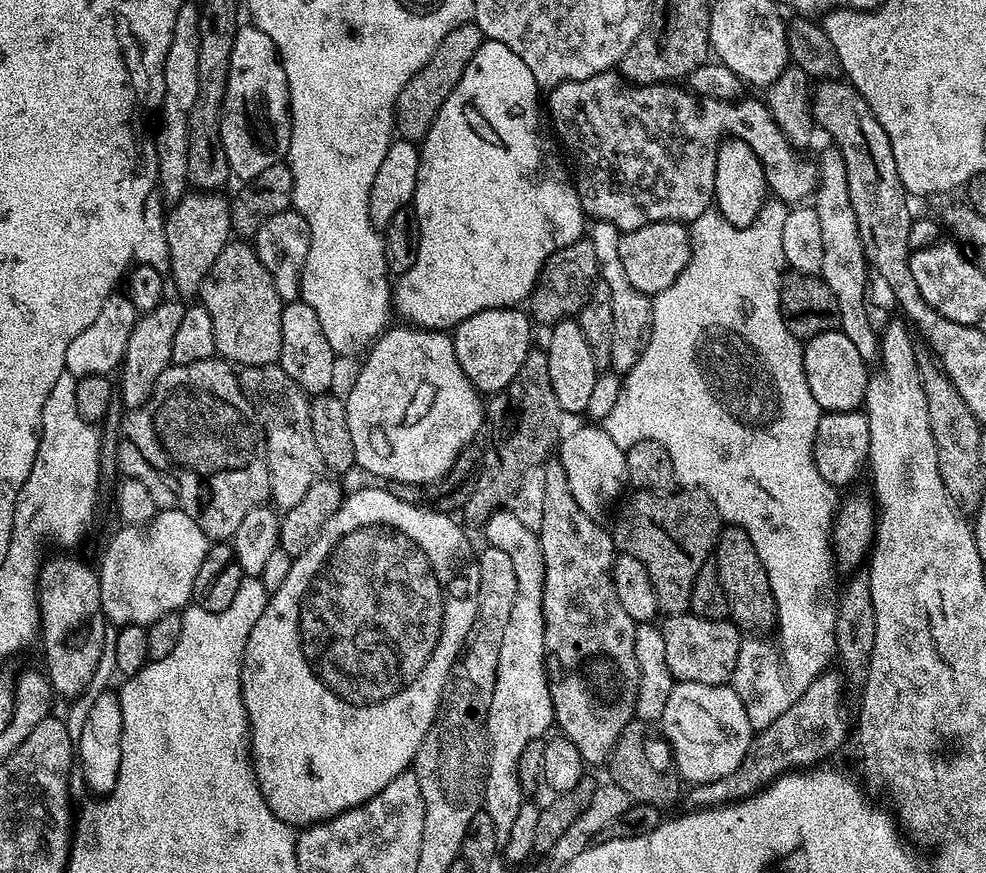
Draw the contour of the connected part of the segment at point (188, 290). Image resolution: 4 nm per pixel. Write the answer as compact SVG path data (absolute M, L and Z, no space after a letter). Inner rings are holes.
M189 190L184 197L175 201L167 209L164 217L166 230L166 246L170 246L170 284L177 288L184 298L195 297L199 293L202 282L214 266L214 258L222 254L228 245L232 231L232 210L227 199L223 200L220 192L202 192Z

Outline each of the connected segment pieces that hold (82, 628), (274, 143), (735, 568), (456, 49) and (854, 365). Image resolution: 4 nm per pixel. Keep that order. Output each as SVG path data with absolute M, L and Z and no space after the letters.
M56 556L53 560L45 559L40 569L40 583L38 585L38 624L42 629L42 640L44 636L44 665L43 671L48 677L48 681L52 684L52 691L57 697L68 696L67 698L75 698L83 695L87 690L88 683L94 677L95 667L98 666L98 660L102 655L103 648L103 630L105 626L104 611L100 605L100 577L95 571L92 572L86 565L75 560L72 556Z
M255 26L240 27L234 38L234 50L230 54L230 74L226 82L226 98L220 115L220 133L232 176L240 182L258 178L262 170L281 163L288 155L292 137L292 113L288 103L286 70L282 66L274 42L270 42L269 36L262 34L262 30Z
M737 524L721 527L720 536L716 539L714 559L722 590L726 590L731 619L744 630L771 629L776 623L776 603L770 590L770 578L766 578L766 566L762 566L762 558L758 558L758 550L754 550L750 534L746 534L746 530Z
M469 22L450 30L450 34L446 34L446 38L438 42L430 62L426 62L426 66L422 66L422 70L418 70L418 74L414 74L410 82L406 82L402 94L398 94L396 99L394 128L403 139L413 142L423 141L438 110L442 110L442 102L446 102L450 90L458 86L458 78L462 78L462 70L470 66L470 58L474 58L478 46L483 44L485 39L480 33L480 27L475 22Z
M842 331L827 332L810 338L804 345L804 369L806 382L810 382L810 394L824 412L855 412L864 403L870 368L858 354L854 342Z

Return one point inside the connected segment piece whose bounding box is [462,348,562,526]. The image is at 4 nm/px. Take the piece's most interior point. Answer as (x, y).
(522, 422)

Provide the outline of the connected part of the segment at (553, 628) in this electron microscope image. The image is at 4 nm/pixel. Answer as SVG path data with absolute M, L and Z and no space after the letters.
M552 458L543 465L546 474L546 491L543 500L542 526L538 533L542 546L542 562L544 563L544 671L548 674L548 685L552 695L554 706L555 727L574 746L578 746L578 754L582 754L585 765L600 764L609 759L617 751L616 743L624 732L628 723L633 723L636 714L636 695L640 685L640 671L638 670L638 657L634 654L634 634L636 633L636 621L626 614L622 602L618 602L618 594L614 594L614 578L612 567L618 555L618 545L612 541L612 533L607 527L603 528L601 521L586 514L574 500L567 482L566 470L560 464L559 459Z

